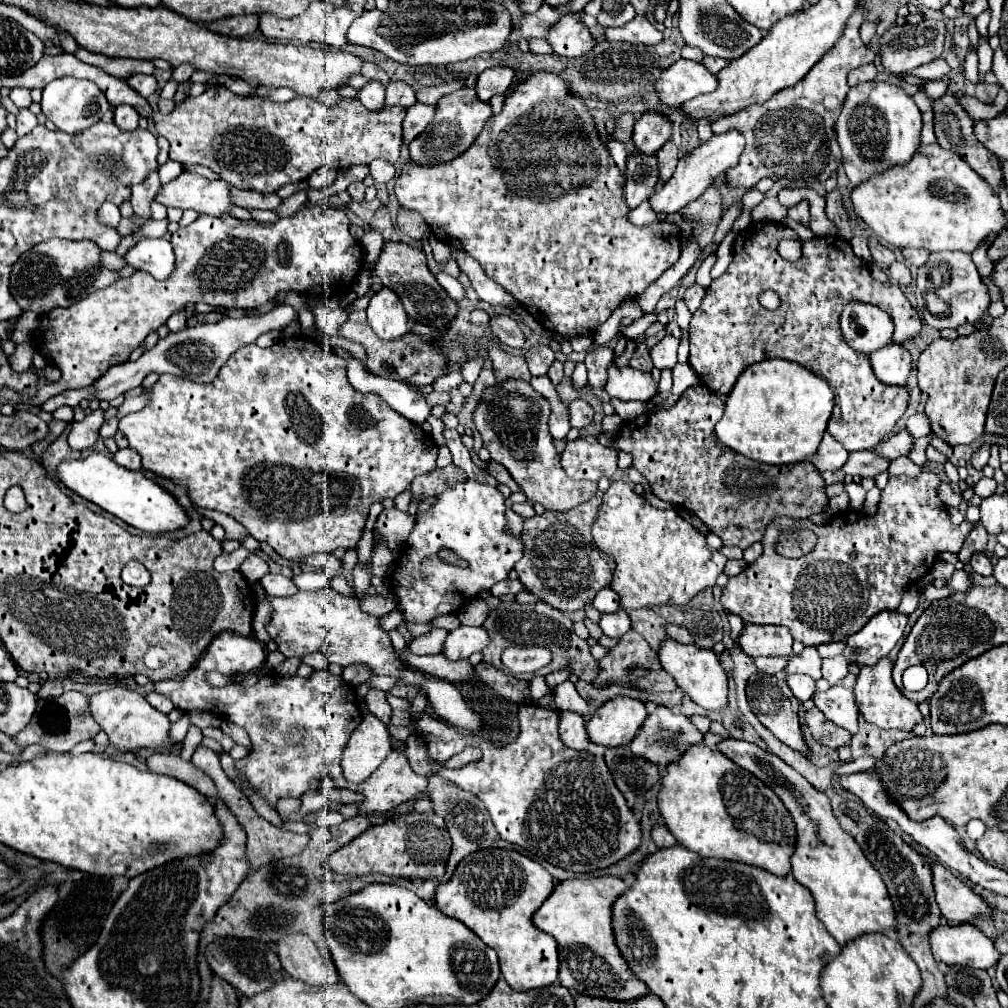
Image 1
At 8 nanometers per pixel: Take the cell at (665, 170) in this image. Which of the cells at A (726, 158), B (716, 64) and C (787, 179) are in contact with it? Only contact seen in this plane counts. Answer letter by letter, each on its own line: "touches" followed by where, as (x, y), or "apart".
A: touches (673, 172)
B: apart
C: apart

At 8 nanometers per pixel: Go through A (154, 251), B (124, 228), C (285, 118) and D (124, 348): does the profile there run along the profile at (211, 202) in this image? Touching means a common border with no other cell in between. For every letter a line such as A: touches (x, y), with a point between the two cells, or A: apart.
A: apart
B: apart
C: touches (226, 181)
D: touches (214, 215)

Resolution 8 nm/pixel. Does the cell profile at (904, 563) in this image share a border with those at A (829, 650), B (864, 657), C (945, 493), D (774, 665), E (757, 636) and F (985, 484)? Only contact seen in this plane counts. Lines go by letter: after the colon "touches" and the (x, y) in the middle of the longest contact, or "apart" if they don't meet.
A: touches (831, 642)
B: touches (868, 621)
C: touches (939, 497)
D: apart
E: touches (775, 625)
F: apart

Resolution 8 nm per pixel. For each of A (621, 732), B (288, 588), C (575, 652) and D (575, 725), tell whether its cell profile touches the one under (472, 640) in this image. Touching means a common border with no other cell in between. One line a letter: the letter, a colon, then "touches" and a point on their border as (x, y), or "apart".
A: apart
B: apart
C: touches (487, 635)
D: apart

